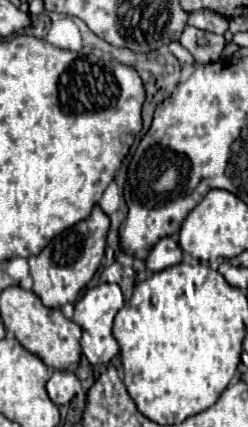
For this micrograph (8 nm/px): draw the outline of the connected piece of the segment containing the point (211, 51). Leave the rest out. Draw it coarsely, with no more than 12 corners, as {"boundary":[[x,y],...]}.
{"boundary":[[188,26],[180,44],[200,64],[216,62],[224,36]]}

